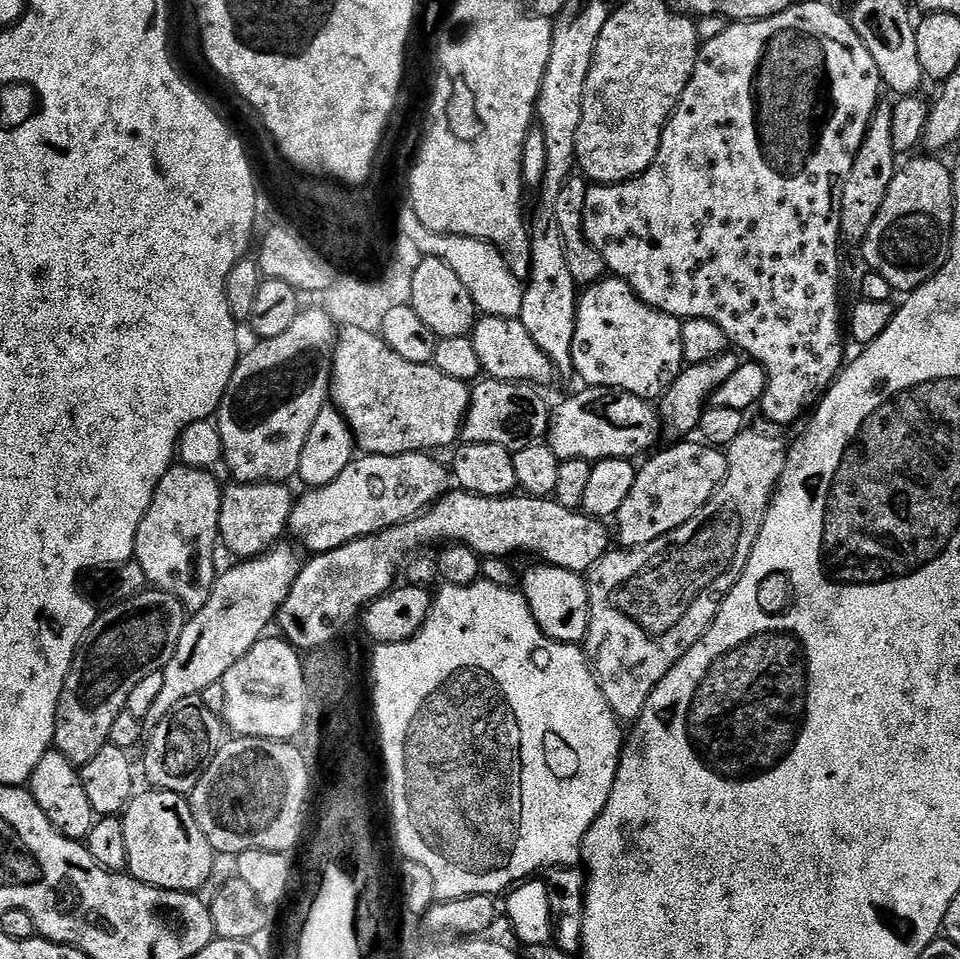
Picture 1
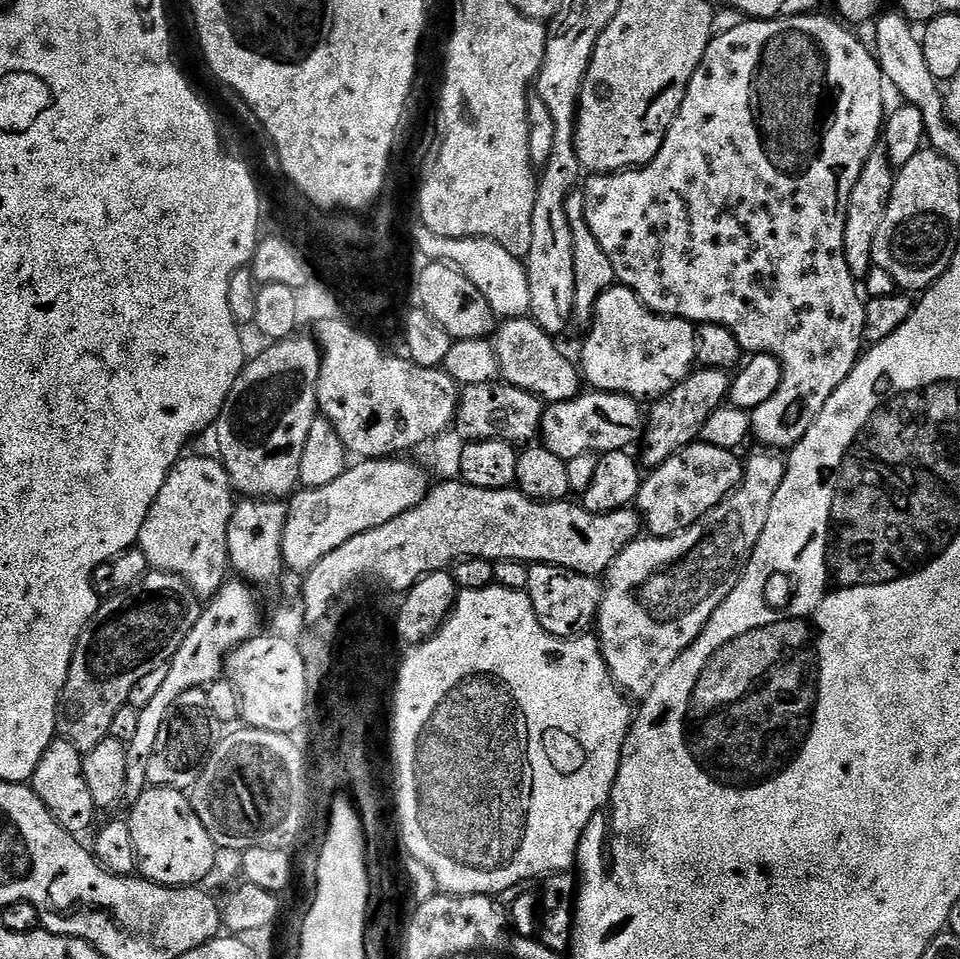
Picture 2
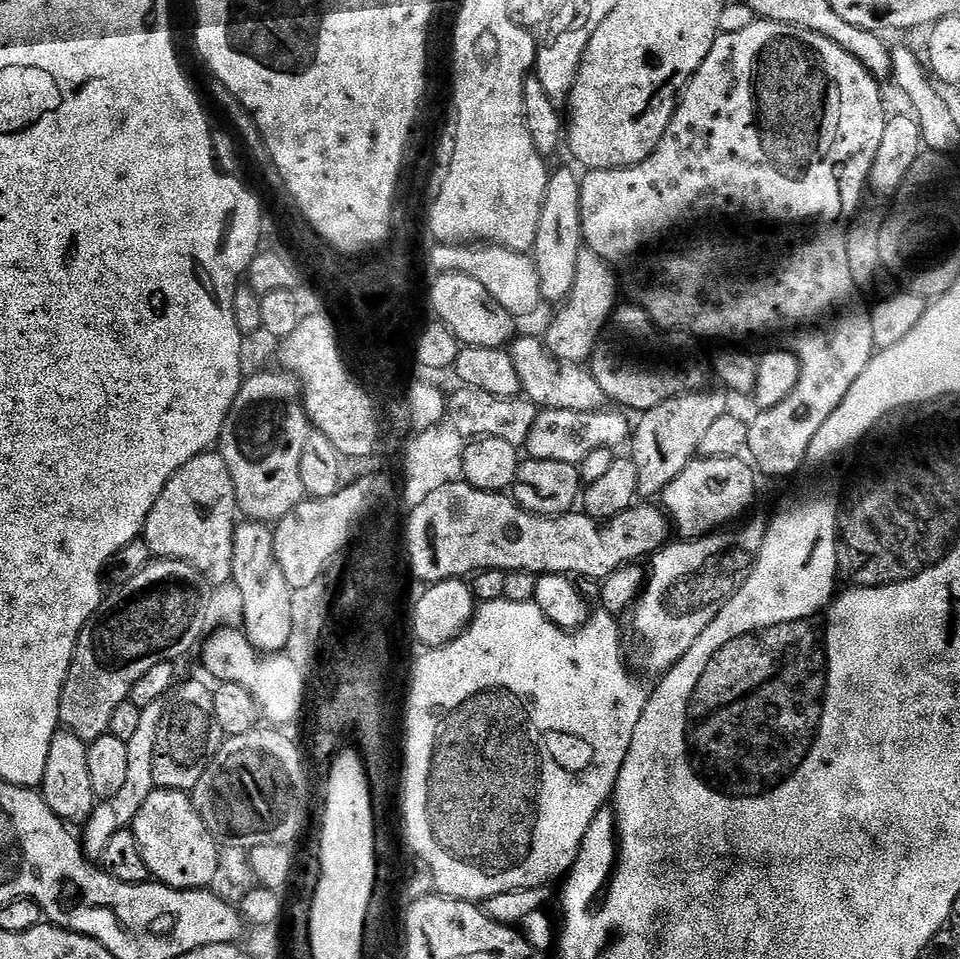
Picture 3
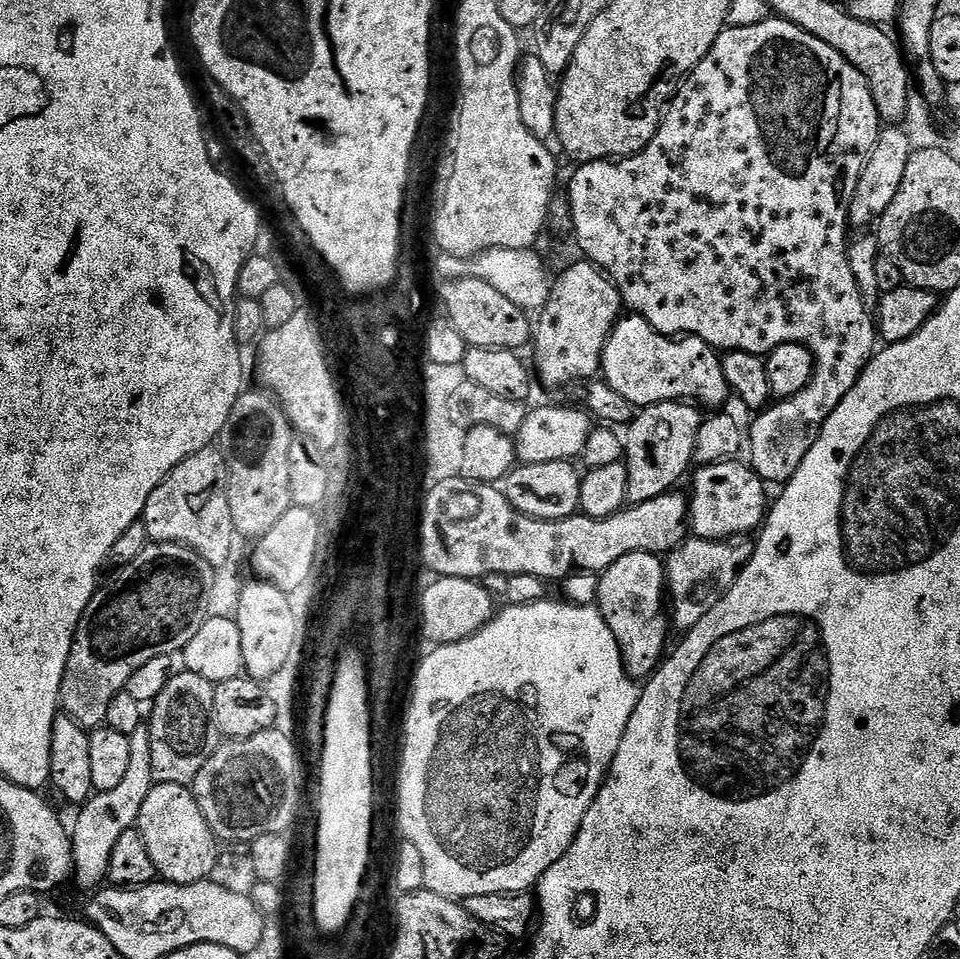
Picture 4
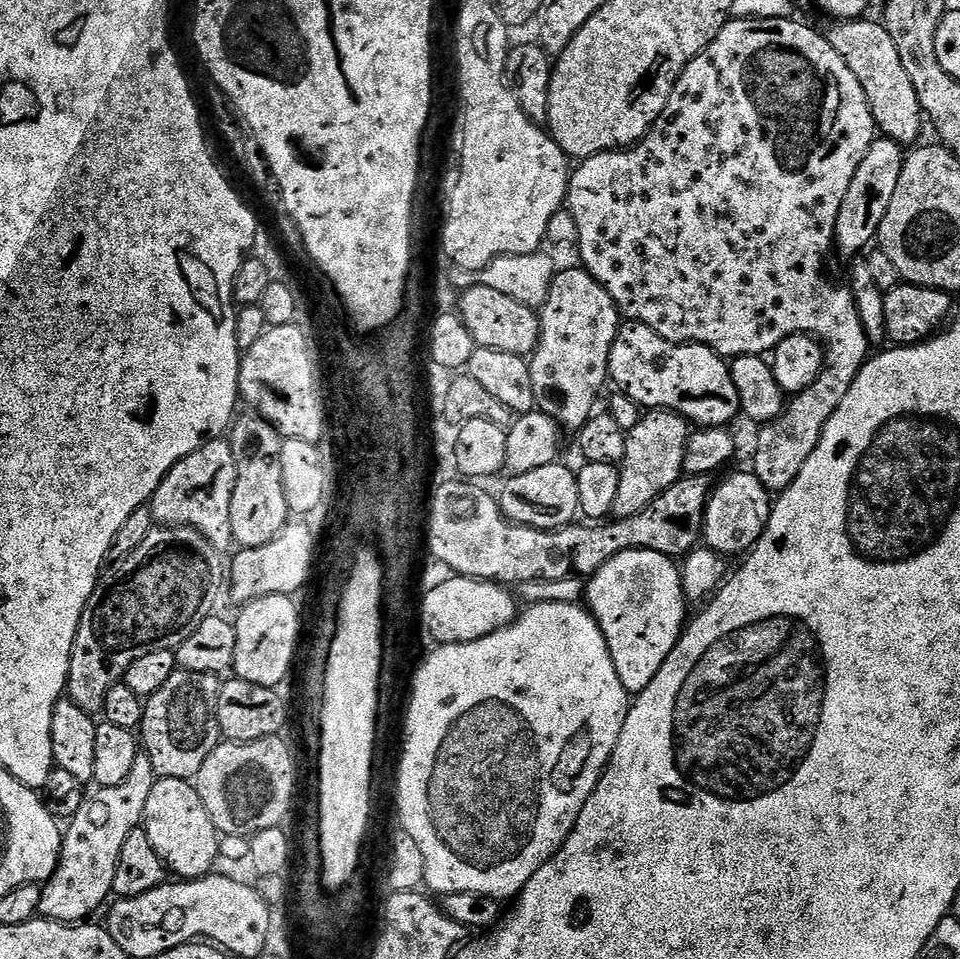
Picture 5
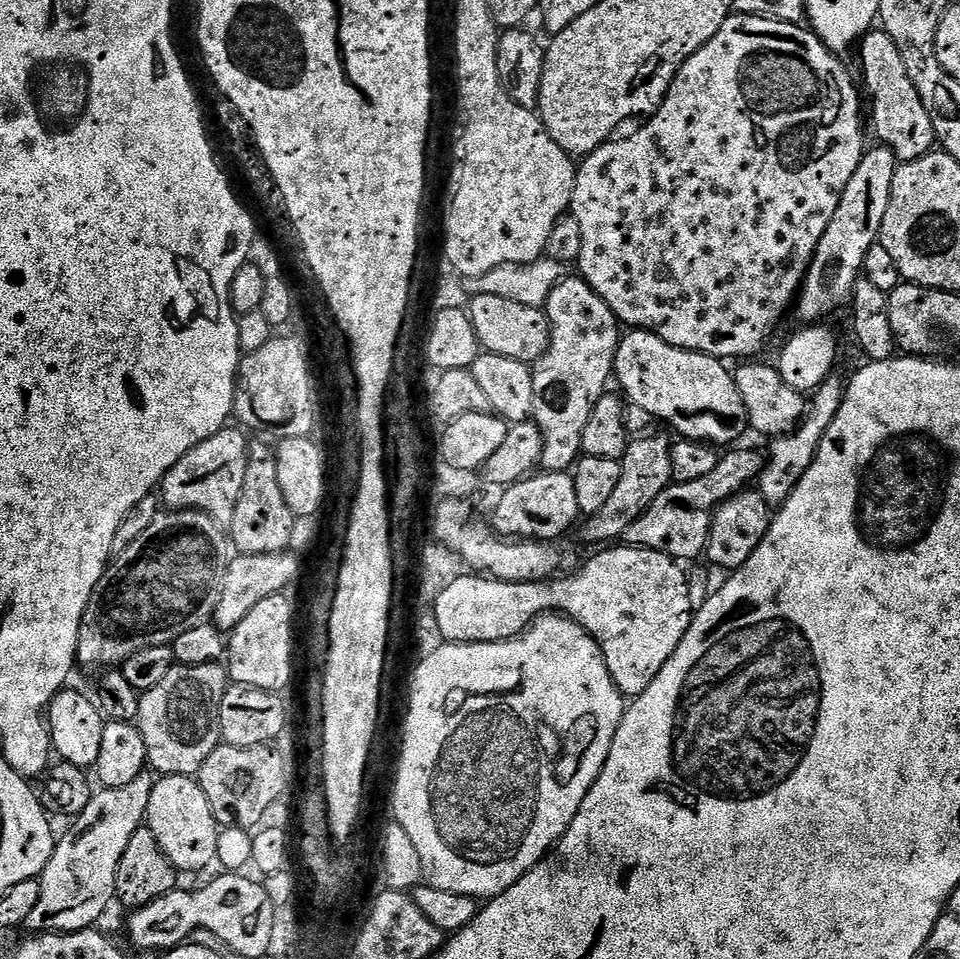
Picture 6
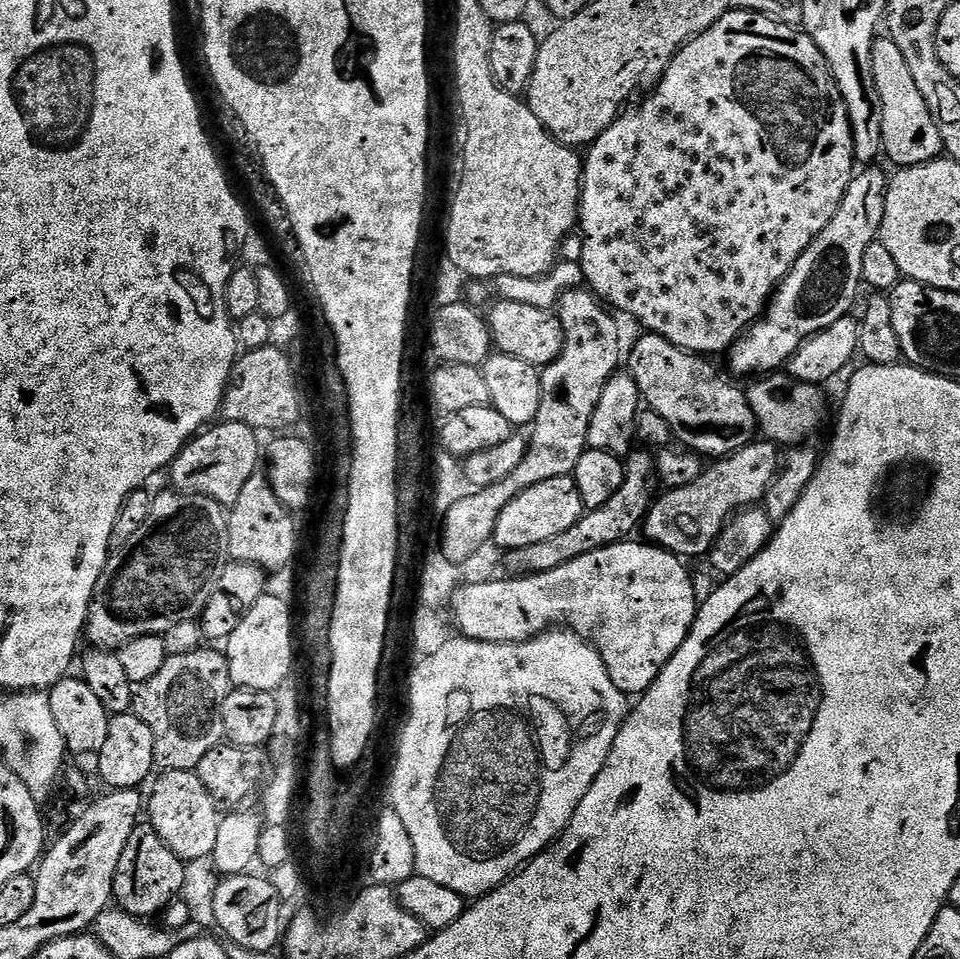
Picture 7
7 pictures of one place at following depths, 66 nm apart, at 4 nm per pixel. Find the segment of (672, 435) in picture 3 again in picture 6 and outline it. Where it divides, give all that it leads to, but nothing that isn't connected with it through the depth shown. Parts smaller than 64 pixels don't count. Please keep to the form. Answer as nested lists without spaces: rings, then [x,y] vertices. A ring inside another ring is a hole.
[[[637,435],[629,443],[623,459],[620,460],[622,478],[618,478],[618,487],[614,489],[614,494],[606,501],[606,506],[602,506],[600,512],[595,512],[579,525],[580,536],[586,543],[608,546],[619,541],[626,534],[626,530],[630,530],[630,526],[634,526],[634,522],[642,518],[642,514],[652,505],[654,498],[658,498],[658,494],[662,494],[662,490],[666,490],[669,484],[673,483],[670,470],[670,450],[673,441],[664,436],[652,435]]]

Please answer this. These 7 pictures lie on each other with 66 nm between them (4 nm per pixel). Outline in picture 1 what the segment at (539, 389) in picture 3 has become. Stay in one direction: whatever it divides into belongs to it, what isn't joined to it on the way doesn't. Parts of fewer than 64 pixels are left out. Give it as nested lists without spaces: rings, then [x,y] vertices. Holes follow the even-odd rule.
[[[501,316],[481,317],[473,328],[470,338],[478,353],[480,367],[489,379],[518,381],[546,388],[546,385],[557,377],[558,373],[553,363],[538,348],[534,338],[527,333],[526,326],[523,326],[517,317],[510,319]]]

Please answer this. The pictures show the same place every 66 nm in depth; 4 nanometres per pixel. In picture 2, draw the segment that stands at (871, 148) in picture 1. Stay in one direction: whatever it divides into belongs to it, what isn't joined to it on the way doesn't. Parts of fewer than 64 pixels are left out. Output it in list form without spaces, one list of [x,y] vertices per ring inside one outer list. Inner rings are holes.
[[[877,146],[866,158],[862,174],[858,174],[858,182],[854,182],[854,190],[850,190],[850,202],[846,206],[846,234],[844,235],[844,253],[846,266],[850,266],[850,274],[863,278],[874,266],[872,251],[874,250],[874,234],[878,234],[878,226],[882,226],[882,218],[888,209],[892,187],[896,181],[892,160],[882,146]]]

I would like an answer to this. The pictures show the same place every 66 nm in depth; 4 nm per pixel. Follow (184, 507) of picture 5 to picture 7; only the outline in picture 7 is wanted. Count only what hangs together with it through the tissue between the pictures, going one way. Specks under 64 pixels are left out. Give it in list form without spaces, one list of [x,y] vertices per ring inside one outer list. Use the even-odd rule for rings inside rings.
[[[216,422],[203,429],[195,438],[189,440],[188,445],[176,455],[170,465],[172,472],[171,487],[178,492],[189,492],[217,500],[220,504],[230,506],[238,502],[238,494],[242,494],[242,486],[250,477],[257,475],[259,464],[262,464],[262,444],[257,429],[246,426],[242,422]]]

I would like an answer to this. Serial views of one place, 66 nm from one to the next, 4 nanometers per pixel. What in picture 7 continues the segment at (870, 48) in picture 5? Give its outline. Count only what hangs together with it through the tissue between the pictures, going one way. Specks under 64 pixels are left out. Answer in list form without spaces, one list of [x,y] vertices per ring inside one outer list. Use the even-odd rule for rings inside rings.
[[[877,39],[872,45],[872,61],[874,84],[878,86],[878,98],[882,98],[883,155],[889,156],[897,169],[941,159],[944,143],[936,125],[934,109],[926,98],[922,98],[922,90],[918,90],[902,50],[898,50],[892,40]]]

